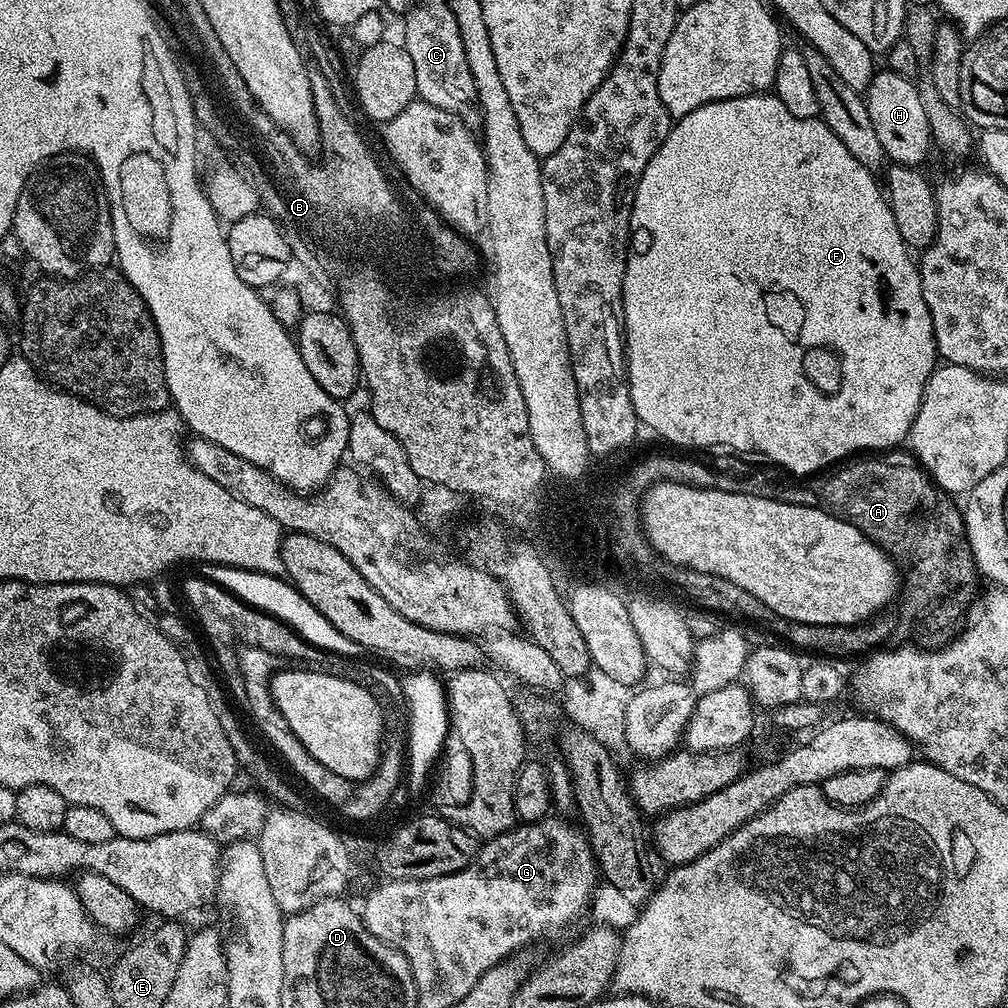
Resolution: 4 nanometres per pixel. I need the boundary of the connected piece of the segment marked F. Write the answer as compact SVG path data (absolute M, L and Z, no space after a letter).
M757 94L755 96L739 96L738 98L726 98L718 102L710 102L706 106L698 106L690 114L679 117L668 131L668 137L658 146L654 158L646 166L642 178L636 187L634 194L634 206L630 214L630 243L628 246L628 261L624 271L624 285L622 286L622 298L624 299L624 342L626 345L626 359L628 362L628 389L632 395L632 405L636 411L636 419L641 425L653 428L664 440L677 444L680 448L716 448L719 444L725 444L728 448L737 448L740 452L748 452L753 448L761 452L768 460L773 460L780 468L793 472L796 476L808 476L811 472L819 473L829 466L841 463L851 452L864 454L867 448L892 448L899 440L903 441L912 429L914 418L920 409L922 394L926 390L926 382L932 377L932 371L938 366L938 353L936 351L936 339L934 338L934 326L930 318L930 310L926 306L926 298L922 298L922 282L920 281L920 269L917 261L912 260L913 253L898 232L898 225L894 222L894 214L891 206L882 191L881 185L876 185L877 177L866 166L858 162L842 146L842 139L830 126L826 126L819 118L798 118L782 106L782 102L775 94Z

